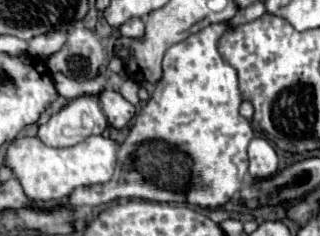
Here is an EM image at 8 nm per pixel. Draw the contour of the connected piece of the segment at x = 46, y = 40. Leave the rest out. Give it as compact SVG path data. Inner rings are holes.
M54 32L54 34L42 34L38 38L32 38L28 42L28 54L38 58L48 58L54 52L58 52L66 42L66 32Z

